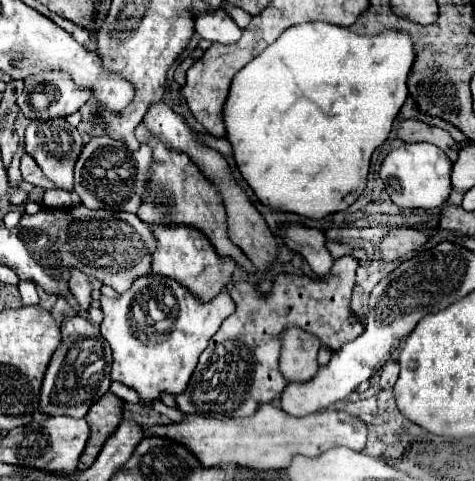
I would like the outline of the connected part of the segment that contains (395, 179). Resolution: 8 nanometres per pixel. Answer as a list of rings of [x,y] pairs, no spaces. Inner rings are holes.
[[[405,143],[387,153],[381,163],[379,177],[395,205],[411,209],[435,209],[441,207],[451,193],[451,171],[453,163],[439,147],[431,143]]]

